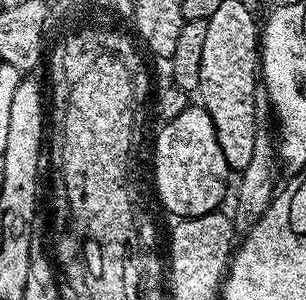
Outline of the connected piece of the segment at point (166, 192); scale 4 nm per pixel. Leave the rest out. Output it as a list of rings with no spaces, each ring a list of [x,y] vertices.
[[[189,103],[186,111],[178,115],[178,119],[170,119],[159,126],[160,134],[156,137],[156,158],[152,165],[156,168],[156,193],[160,201],[173,213],[173,218],[201,217],[207,213],[215,213],[221,208],[224,196],[229,196],[228,176],[230,170],[226,163],[226,155],[222,155],[222,147],[218,147],[218,135],[214,131],[214,123],[210,115],[199,103]]]

